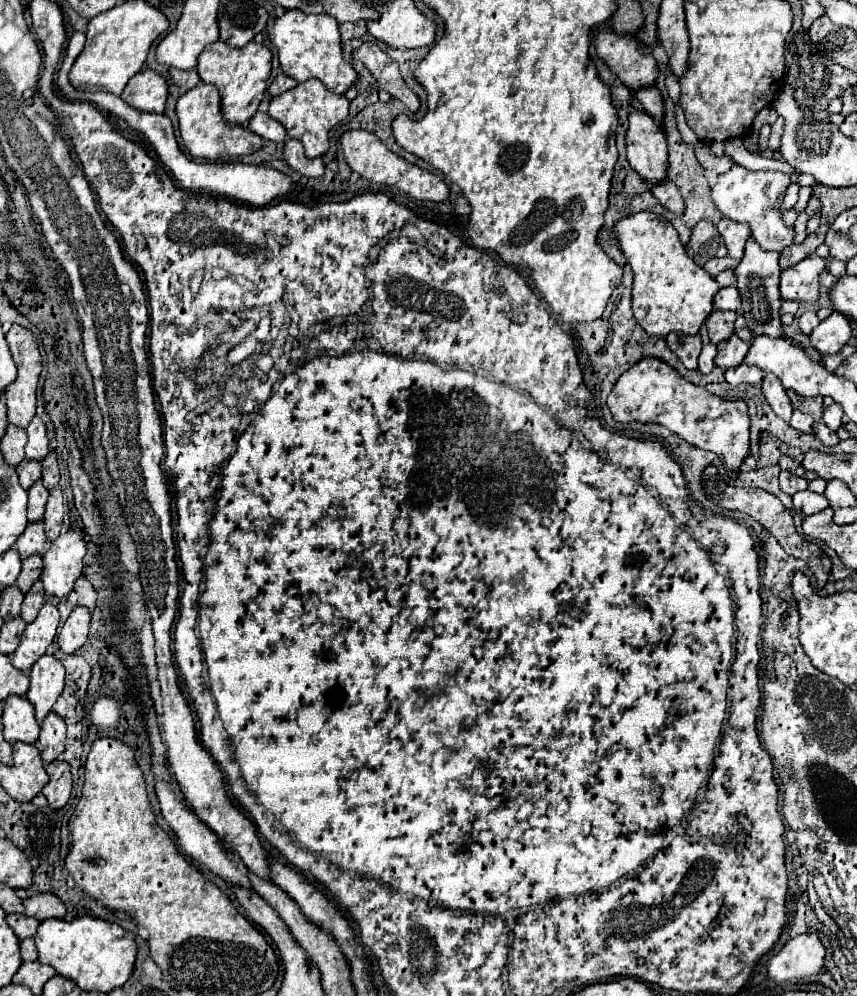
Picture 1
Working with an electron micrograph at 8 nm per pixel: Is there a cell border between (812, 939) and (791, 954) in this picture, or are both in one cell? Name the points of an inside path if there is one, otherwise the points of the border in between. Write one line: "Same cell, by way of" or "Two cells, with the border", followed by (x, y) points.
Same cell, by way of (802, 949)

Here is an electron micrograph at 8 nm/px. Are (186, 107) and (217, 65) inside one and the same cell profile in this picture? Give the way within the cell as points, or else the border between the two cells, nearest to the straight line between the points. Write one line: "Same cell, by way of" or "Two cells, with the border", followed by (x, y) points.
Two cells, with the border (202, 81), (215, 85), (215, 88), (219, 91), (222, 100), (222, 113), (225, 117), (225, 120), (230, 123), (242, 124), (243, 126), (248, 127)

